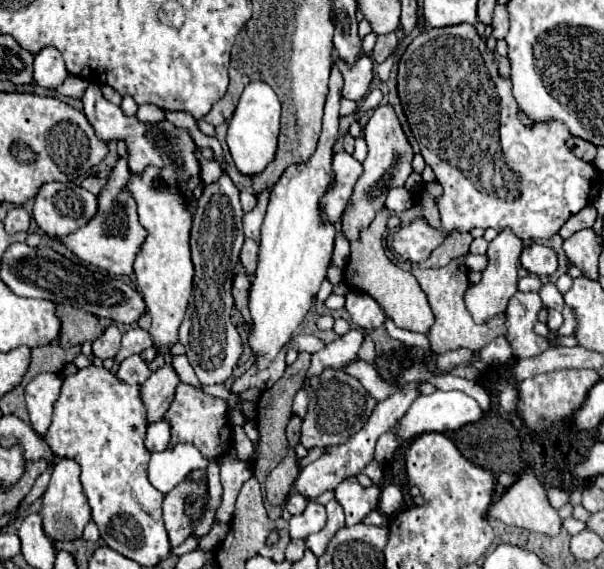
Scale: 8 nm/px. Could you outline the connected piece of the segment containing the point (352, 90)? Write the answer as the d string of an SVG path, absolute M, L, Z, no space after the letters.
M362 55L354 67L346 65L344 61L338 59L338 67L344 75L344 97L346 99L352 99L352 101L358 101L362 99L368 91L370 91L370 83L372 83L372 59L368 55Z

